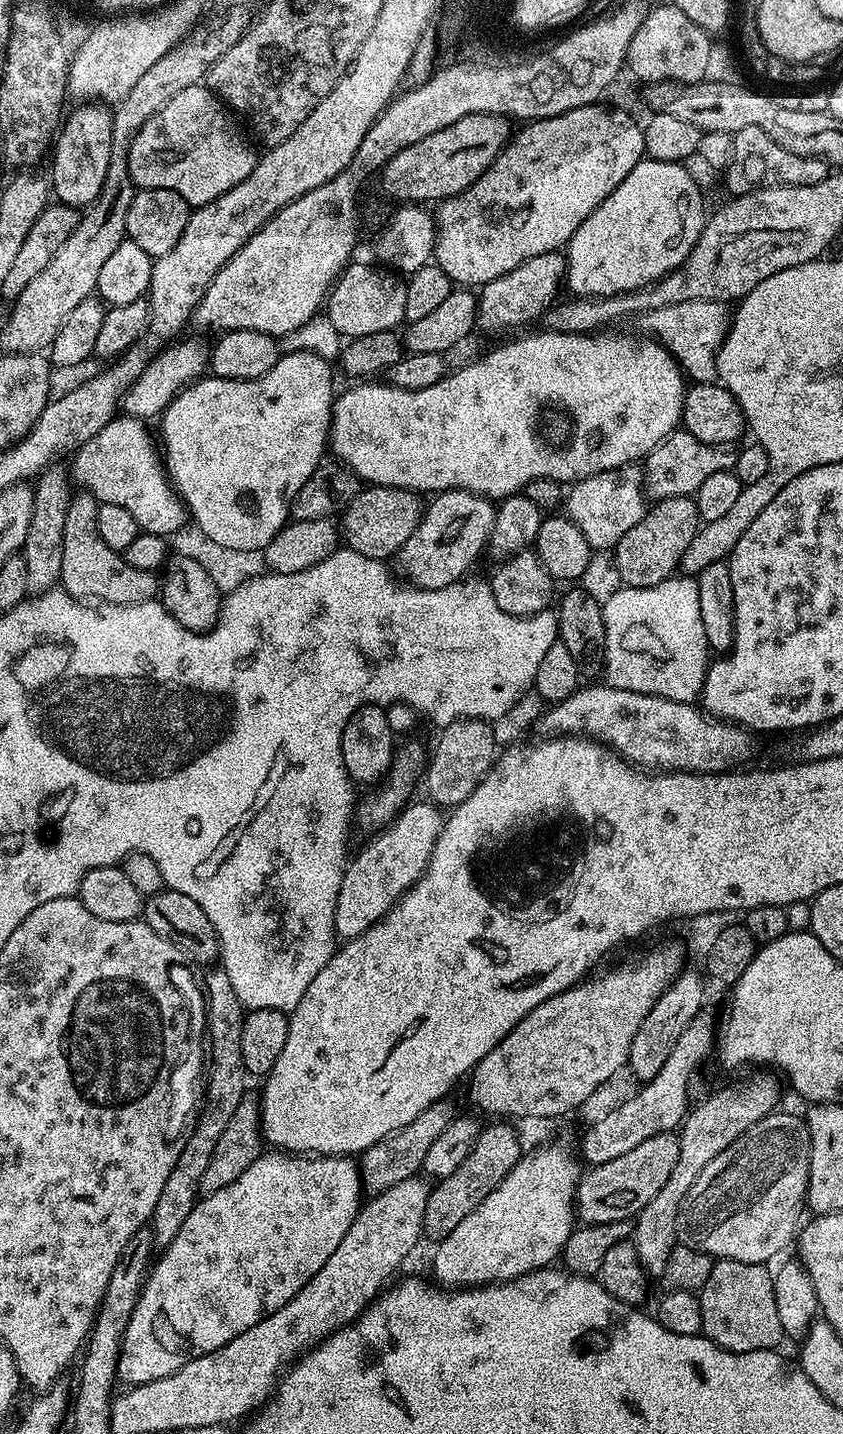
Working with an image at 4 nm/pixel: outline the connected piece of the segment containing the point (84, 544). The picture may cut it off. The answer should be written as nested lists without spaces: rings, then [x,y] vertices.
[[[81,491],[72,496],[70,506],[66,510],[66,530],[62,530],[62,574],[60,584],[64,591],[84,602],[99,602],[100,604],[145,604],[147,600],[156,600],[160,590],[160,580],[156,572],[138,570],[124,560],[121,553],[110,550],[106,542],[102,542],[102,534],[98,534],[98,510],[100,504],[90,493]]]

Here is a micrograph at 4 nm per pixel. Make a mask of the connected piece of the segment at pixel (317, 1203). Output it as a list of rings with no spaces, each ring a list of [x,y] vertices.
[[[268,1150],[260,1155],[253,1164],[246,1166],[245,1172],[238,1178],[234,1178],[230,1186],[222,1186],[222,1190],[207,1193],[203,1198],[197,1199],[195,1206],[190,1210],[190,1218],[182,1222],[182,1230],[178,1230],[174,1242],[170,1242],[168,1247],[159,1253],[158,1259],[150,1268],[148,1278],[144,1282],[144,1289],[140,1292],[138,1302],[134,1306],[130,1326],[126,1326],[124,1345],[120,1348],[120,1357],[116,1367],[117,1377],[123,1383],[125,1380],[125,1385],[128,1386],[166,1378],[174,1374],[174,1370],[182,1370],[186,1362],[226,1346],[226,1342],[238,1338],[238,1334],[250,1330],[250,1326],[262,1322],[262,1318],[282,1310],[282,1306],[286,1306],[286,1302],[290,1302],[290,1298],[294,1298],[294,1294],[298,1294],[298,1290],[302,1290],[302,1286],[306,1286],[306,1282],[310,1282],[310,1278],[314,1278],[314,1274],[318,1274],[322,1266],[326,1266],[326,1258],[334,1254],[338,1242],[342,1242],[346,1230],[350,1230],[354,1218],[360,1212],[362,1207],[360,1196],[362,1197],[360,1166],[355,1159],[346,1156],[314,1156]]]

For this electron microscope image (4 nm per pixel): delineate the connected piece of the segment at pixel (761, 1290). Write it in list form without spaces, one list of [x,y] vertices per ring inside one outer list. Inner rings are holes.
[[[717,1259],[710,1270],[710,1278],[706,1278],[706,1286],[699,1290],[702,1306],[703,1335],[714,1341],[719,1348],[728,1352],[757,1352],[758,1350],[776,1350],[785,1339],[782,1321],[778,1318],[778,1305],[774,1303],[773,1273],[762,1264],[750,1262],[734,1262]]]

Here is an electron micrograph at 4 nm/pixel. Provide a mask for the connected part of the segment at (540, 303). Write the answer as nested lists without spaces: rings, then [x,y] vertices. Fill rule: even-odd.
[[[563,251],[538,254],[535,258],[526,258],[522,266],[514,266],[506,274],[494,278],[479,289],[476,301],[476,322],[479,331],[512,332],[515,328],[524,328],[531,320],[545,315],[553,304],[557,303],[566,280],[566,256]]]

